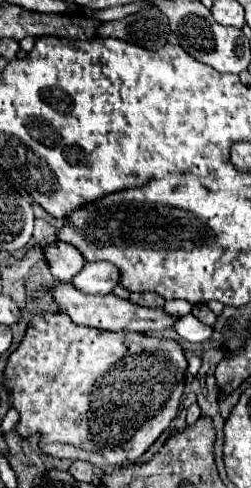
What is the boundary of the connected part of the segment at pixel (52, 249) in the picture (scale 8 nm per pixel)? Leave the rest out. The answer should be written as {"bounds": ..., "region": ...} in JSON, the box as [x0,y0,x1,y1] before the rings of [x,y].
{"bounds":[43,240,85,282],"region":[[[61,240],[47,244],[43,248],[43,256],[49,264],[51,274],[63,282],[69,282],[85,266],[85,258],[81,258],[81,252],[75,246]]]}

